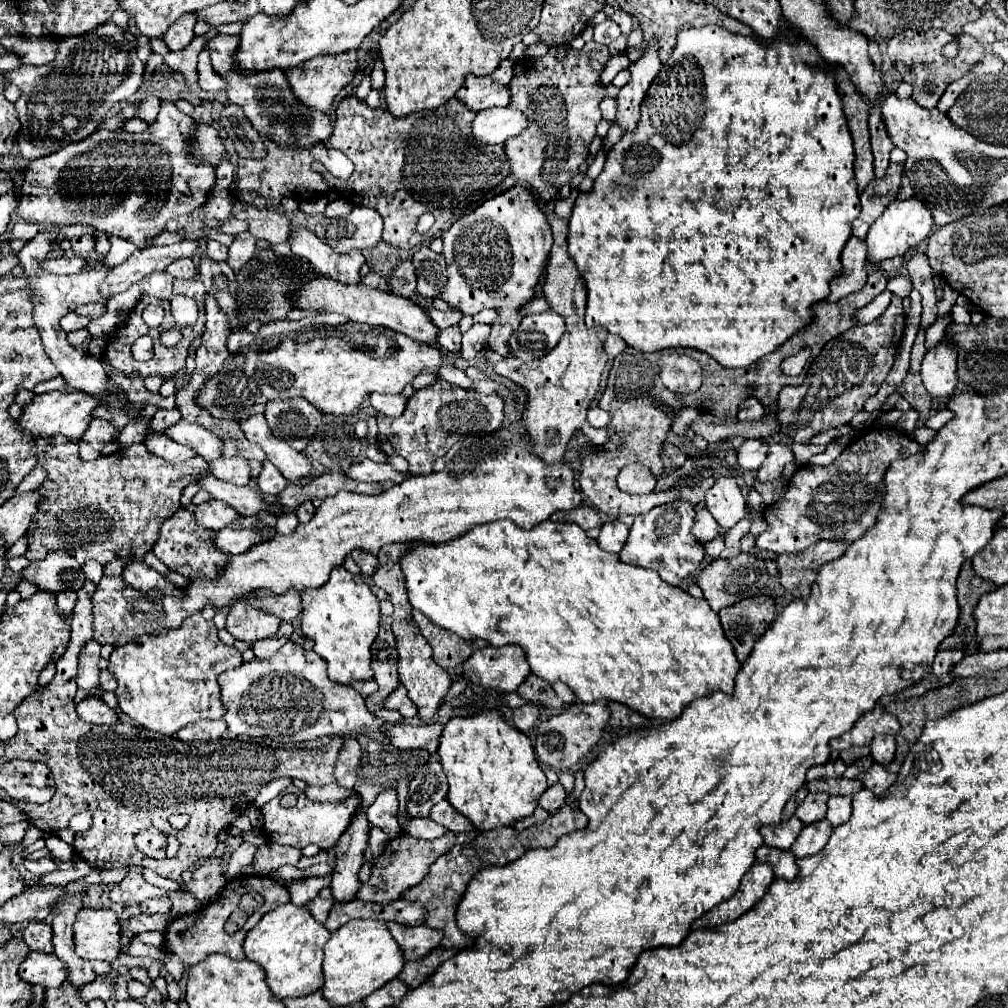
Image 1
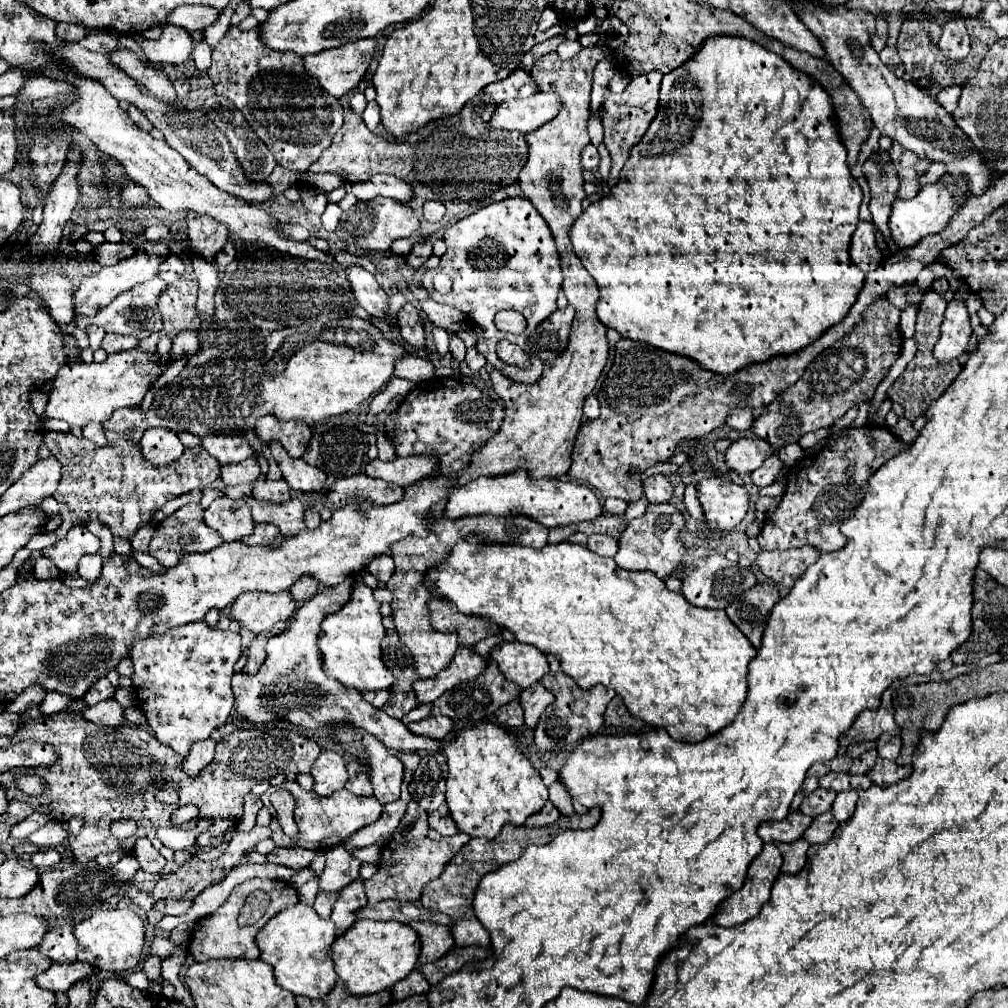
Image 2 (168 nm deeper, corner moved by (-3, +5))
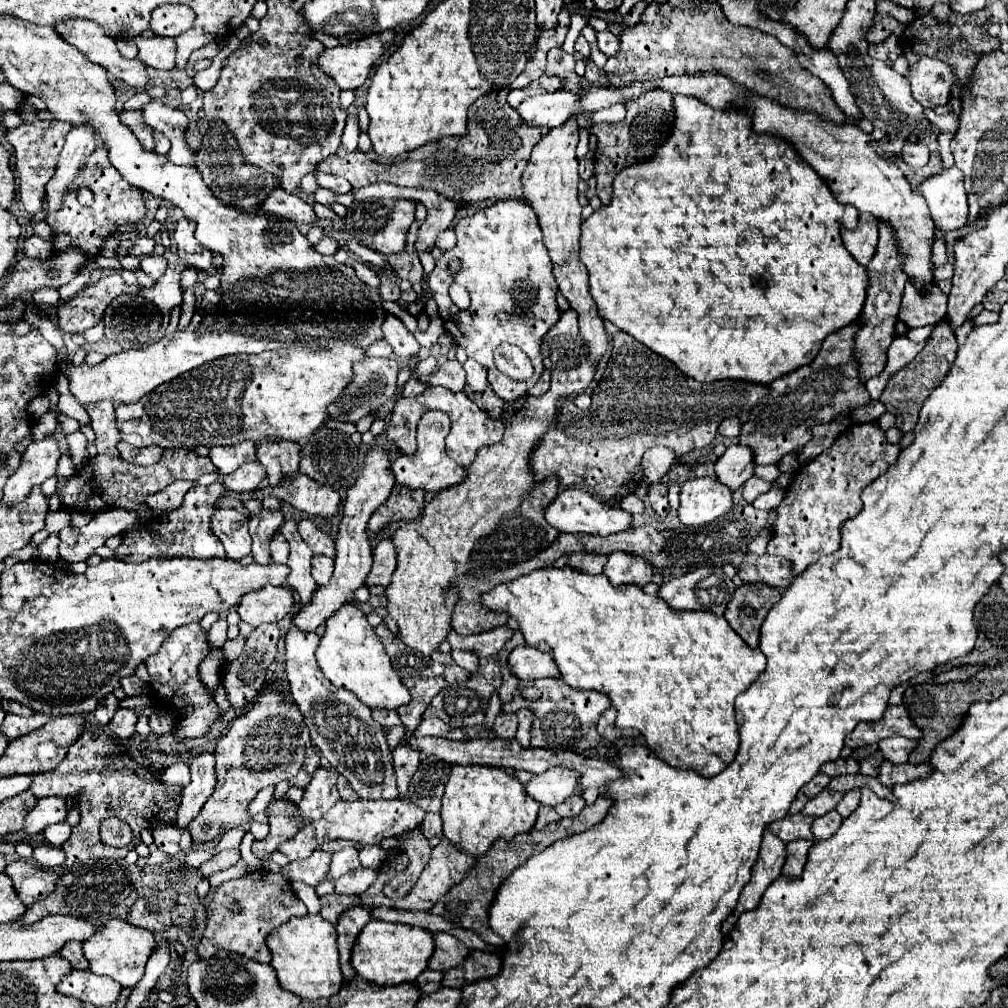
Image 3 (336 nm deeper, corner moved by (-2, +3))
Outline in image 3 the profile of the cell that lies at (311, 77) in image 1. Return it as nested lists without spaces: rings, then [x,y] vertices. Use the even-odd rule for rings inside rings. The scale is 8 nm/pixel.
[[[384,30],[364,36],[362,40],[354,40],[346,46],[328,48],[318,58],[318,66],[334,78],[342,90],[356,90],[366,82],[374,64],[388,52],[394,40],[396,32]]]

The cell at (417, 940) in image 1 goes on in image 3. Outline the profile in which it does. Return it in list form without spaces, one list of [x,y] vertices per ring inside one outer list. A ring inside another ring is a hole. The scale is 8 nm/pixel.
[[[440,932],[434,938],[436,938],[436,950],[428,964],[430,970],[440,970],[440,972],[452,970],[458,964],[462,964],[466,960],[466,956],[470,954],[466,944],[462,944],[458,938],[454,938],[450,934]]]

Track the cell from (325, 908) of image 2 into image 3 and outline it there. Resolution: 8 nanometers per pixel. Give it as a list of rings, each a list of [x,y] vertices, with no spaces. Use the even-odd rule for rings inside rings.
[[[336,894],[322,896],[320,900],[322,900],[322,912],[320,914],[322,914],[324,920],[328,920],[332,924],[336,924],[340,914],[346,912],[348,908],[362,904],[362,900],[358,896],[342,896],[342,894],[338,894],[338,896]]]

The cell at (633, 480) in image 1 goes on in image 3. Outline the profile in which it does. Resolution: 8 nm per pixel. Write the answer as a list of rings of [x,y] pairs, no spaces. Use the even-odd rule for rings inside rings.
[[[660,482],[648,486],[648,504],[654,510],[654,514],[660,516],[660,518],[666,518],[668,512],[670,512],[666,494],[668,494],[668,488],[664,484],[660,484]]]

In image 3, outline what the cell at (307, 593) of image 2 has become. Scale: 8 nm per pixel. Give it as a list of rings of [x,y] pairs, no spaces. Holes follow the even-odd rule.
[[[312,556],[312,578],[322,586],[330,580],[330,572],[334,568],[334,560],[328,556]]]

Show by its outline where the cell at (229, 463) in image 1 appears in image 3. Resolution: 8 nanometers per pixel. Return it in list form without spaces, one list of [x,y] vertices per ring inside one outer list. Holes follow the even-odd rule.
[[[250,462],[250,464],[242,464],[238,470],[224,476],[224,486],[230,492],[238,492],[238,494],[254,492],[260,488],[264,478],[266,478],[264,466],[260,462]]]

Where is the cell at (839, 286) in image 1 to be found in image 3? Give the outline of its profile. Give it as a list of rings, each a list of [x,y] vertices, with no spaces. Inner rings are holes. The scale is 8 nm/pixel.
[[[860,214],[858,226],[854,230],[842,228],[842,240],[844,240],[848,252],[856,258],[856,262],[860,262],[862,266],[868,266],[868,262],[876,254],[878,220],[870,214]]]

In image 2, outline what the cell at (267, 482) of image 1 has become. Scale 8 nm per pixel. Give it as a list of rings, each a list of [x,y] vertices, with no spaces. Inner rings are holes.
[[[285,478],[265,480],[263,484],[255,484],[255,486],[253,486],[253,494],[255,494],[255,498],[259,498],[259,500],[269,500],[269,502],[275,502],[275,504],[287,502],[287,500],[291,498],[289,486],[287,486]]]

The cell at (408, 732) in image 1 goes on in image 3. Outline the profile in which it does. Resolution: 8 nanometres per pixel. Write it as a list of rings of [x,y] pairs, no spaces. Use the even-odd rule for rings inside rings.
[[[434,718],[422,720],[420,726],[416,728],[414,736],[416,736],[416,738],[422,738],[422,736],[430,736],[430,738],[448,738],[448,740],[460,740],[460,742],[466,742],[466,740],[468,740],[468,734],[466,734],[464,730],[452,728],[452,726],[448,726],[446,722],[434,720]]]

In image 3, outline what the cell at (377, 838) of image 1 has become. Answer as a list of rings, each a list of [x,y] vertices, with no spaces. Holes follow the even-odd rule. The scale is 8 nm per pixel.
[[[358,868],[354,872],[348,872],[348,874],[340,876],[338,880],[334,880],[336,892],[360,896],[362,892],[366,892],[376,882],[378,874],[380,874],[378,868]]]

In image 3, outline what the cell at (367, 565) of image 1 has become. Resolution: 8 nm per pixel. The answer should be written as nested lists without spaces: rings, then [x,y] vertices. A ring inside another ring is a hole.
[[[382,538],[376,548],[374,548],[374,562],[372,562],[372,570],[366,578],[368,586],[380,584],[380,586],[388,586],[390,584],[390,576],[396,570],[396,550],[390,538]]]

